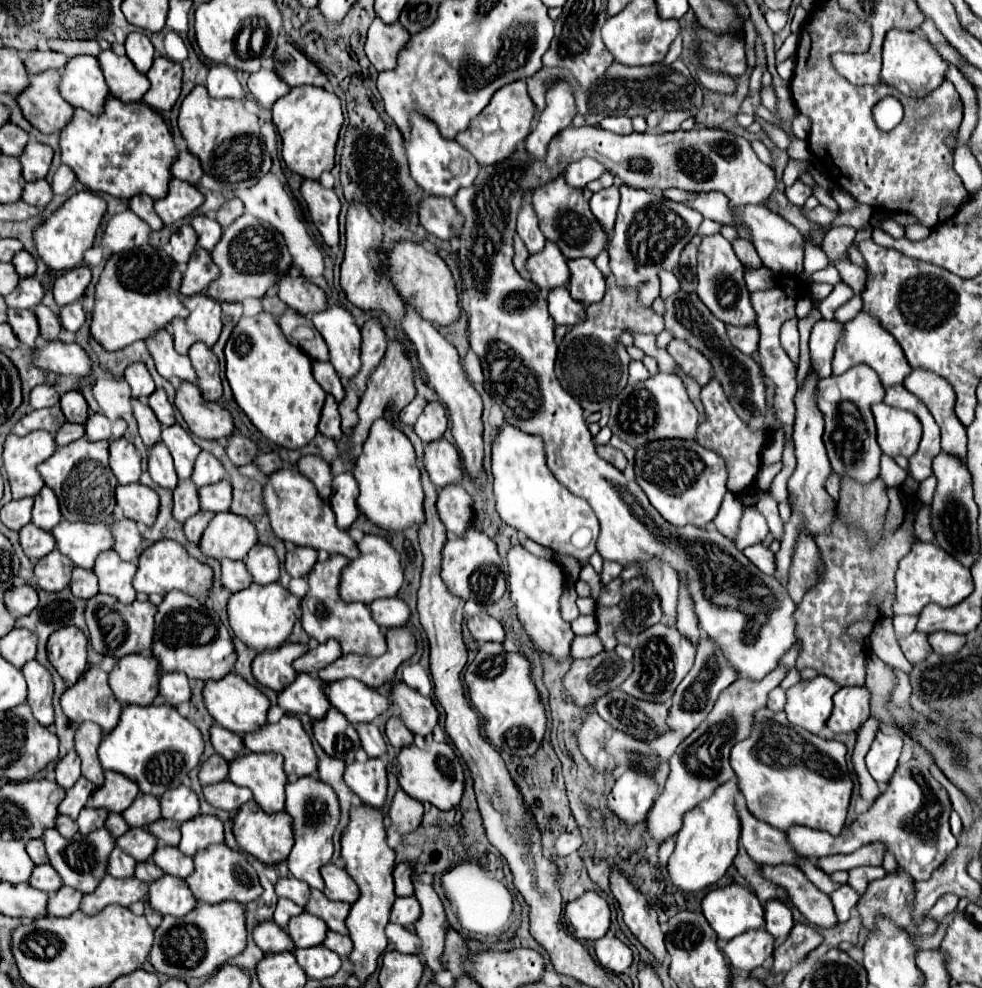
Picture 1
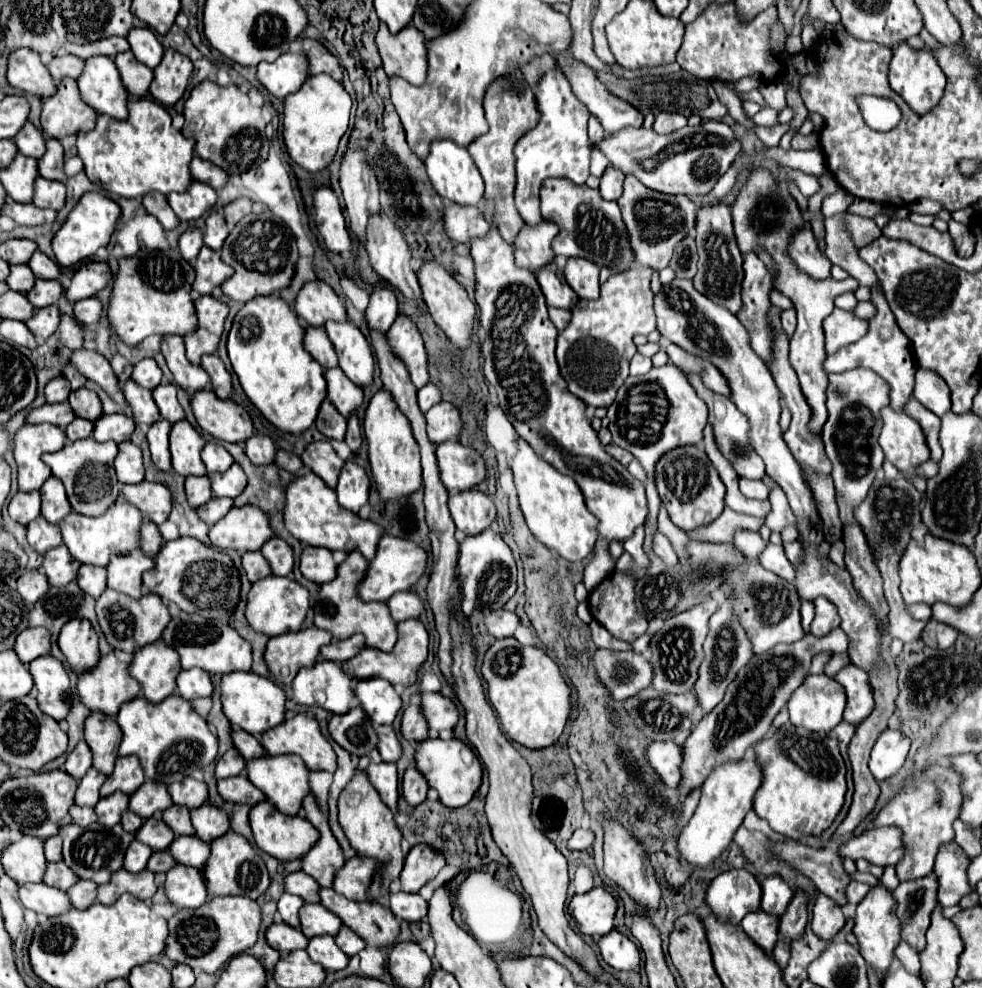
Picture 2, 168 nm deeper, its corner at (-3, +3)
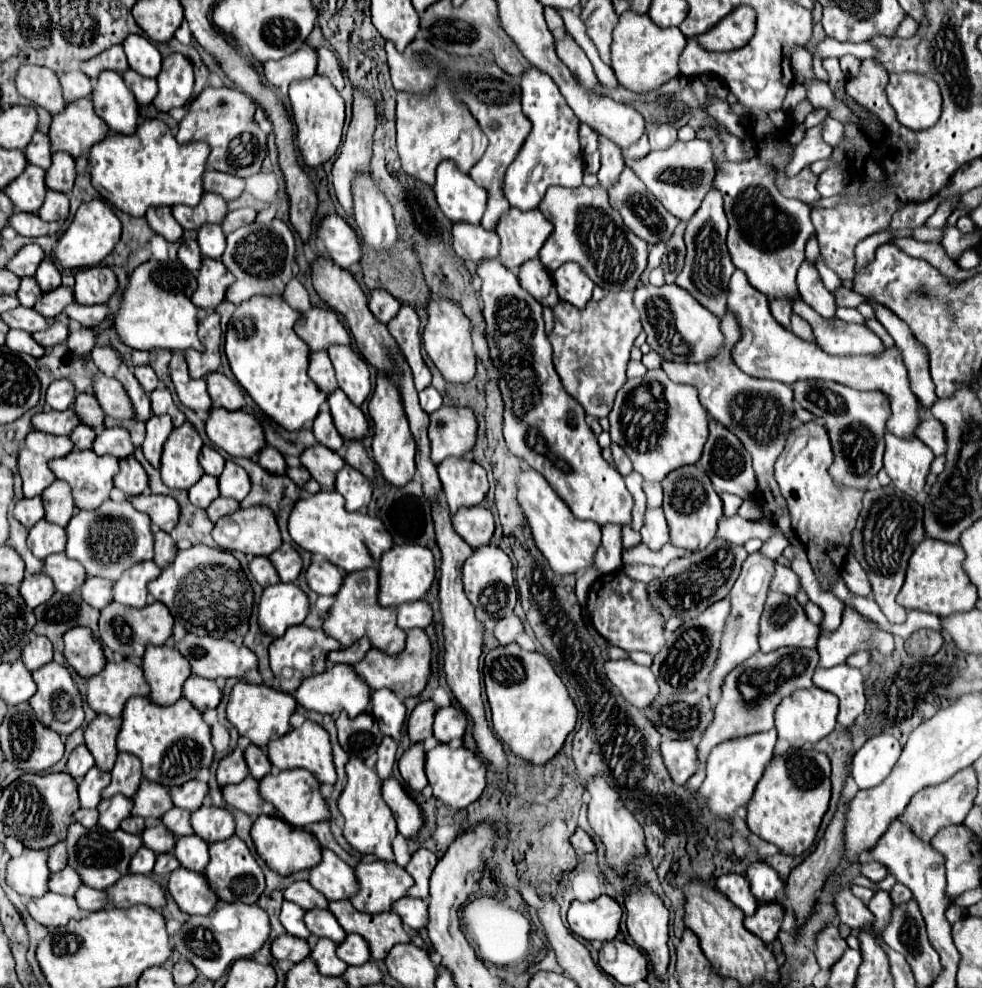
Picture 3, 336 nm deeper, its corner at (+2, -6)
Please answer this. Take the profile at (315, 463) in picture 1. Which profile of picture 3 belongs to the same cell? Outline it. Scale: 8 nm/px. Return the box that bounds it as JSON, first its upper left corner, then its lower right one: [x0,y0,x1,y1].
[300,445,344,489]

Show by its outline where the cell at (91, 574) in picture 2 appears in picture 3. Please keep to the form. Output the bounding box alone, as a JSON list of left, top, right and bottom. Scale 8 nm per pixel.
[82,577,112,609]

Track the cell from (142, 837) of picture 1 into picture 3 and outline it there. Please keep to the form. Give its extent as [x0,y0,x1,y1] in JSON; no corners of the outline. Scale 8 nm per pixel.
[142,823,176,853]

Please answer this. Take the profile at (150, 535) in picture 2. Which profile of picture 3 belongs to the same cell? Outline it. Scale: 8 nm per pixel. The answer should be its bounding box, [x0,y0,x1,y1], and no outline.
[154,531,178,569]

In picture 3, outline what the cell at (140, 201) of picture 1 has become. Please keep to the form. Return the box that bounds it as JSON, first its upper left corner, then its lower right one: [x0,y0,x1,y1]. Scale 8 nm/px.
[146,207,184,241]

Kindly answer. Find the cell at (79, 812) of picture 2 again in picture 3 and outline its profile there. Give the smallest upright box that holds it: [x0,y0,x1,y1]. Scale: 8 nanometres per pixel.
[76,809,98,827]

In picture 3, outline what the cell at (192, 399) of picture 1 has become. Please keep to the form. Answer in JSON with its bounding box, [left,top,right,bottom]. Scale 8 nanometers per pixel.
[206,409,264,457]

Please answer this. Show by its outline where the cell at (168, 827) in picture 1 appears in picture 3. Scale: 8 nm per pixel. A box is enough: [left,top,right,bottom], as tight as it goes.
[162,807,194,837]

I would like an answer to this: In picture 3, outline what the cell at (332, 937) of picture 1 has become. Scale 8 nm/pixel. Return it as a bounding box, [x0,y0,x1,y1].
[338,935,372,965]

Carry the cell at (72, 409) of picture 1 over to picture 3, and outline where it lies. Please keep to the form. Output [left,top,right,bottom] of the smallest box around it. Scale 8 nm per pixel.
[74,393,104,429]

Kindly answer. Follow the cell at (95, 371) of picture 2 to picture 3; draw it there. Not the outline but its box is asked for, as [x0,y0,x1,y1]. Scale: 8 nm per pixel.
[94,373,134,419]

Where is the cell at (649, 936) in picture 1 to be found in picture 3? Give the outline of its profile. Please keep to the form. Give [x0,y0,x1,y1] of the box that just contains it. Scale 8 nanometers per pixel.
[586,775,646,873]

